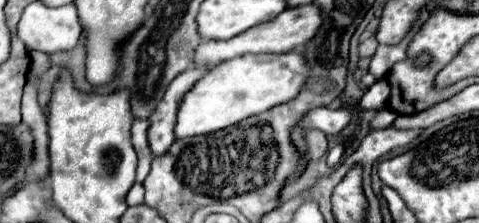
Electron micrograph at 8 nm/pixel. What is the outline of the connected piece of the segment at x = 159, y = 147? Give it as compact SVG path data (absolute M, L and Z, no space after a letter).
M189 68L181 72L165 90L163 100L155 106L155 112L149 116L149 130L147 130L147 140L153 156L163 156L167 154L169 146L173 144L173 128L175 128L175 112L179 108L181 98L185 92L199 80L199 76L205 74L205 68Z

